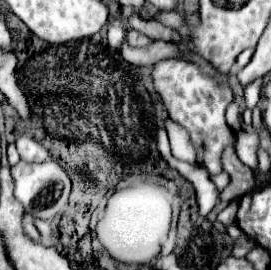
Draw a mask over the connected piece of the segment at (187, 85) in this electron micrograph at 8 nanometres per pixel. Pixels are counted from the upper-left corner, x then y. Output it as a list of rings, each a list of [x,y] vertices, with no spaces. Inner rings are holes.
[[[159,60],[153,64],[151,76],[155,90],[163,98],[169,118],[189,132],[197,150],[197,164],[209,174],[223,172],[223,150],[235,142],[233,130],[225,120],[225,108],[233,102],[231,84],[203,74],[197,64],[187,60]]]

